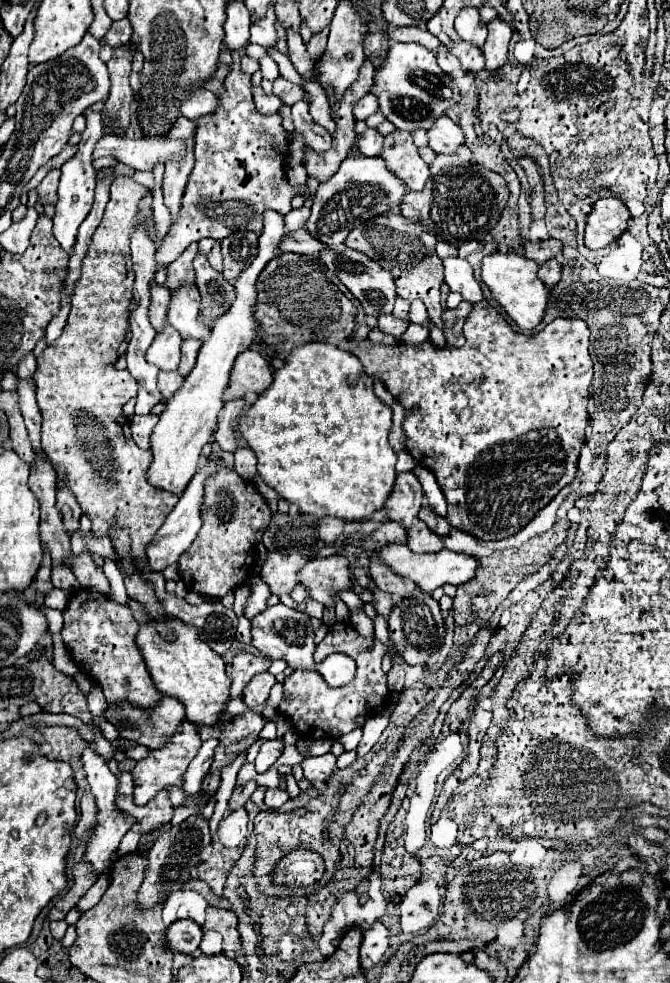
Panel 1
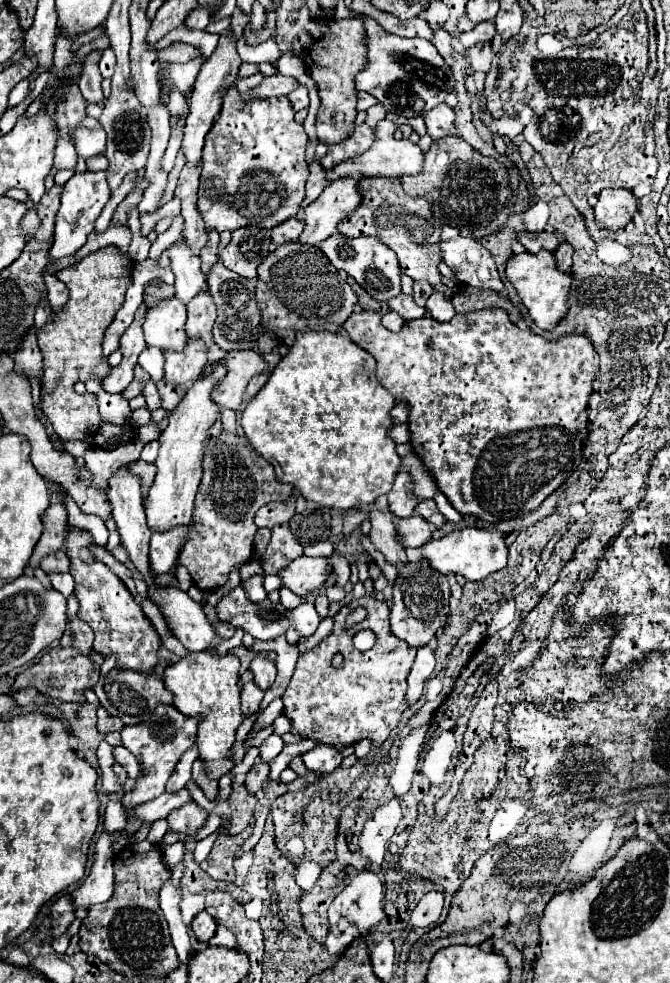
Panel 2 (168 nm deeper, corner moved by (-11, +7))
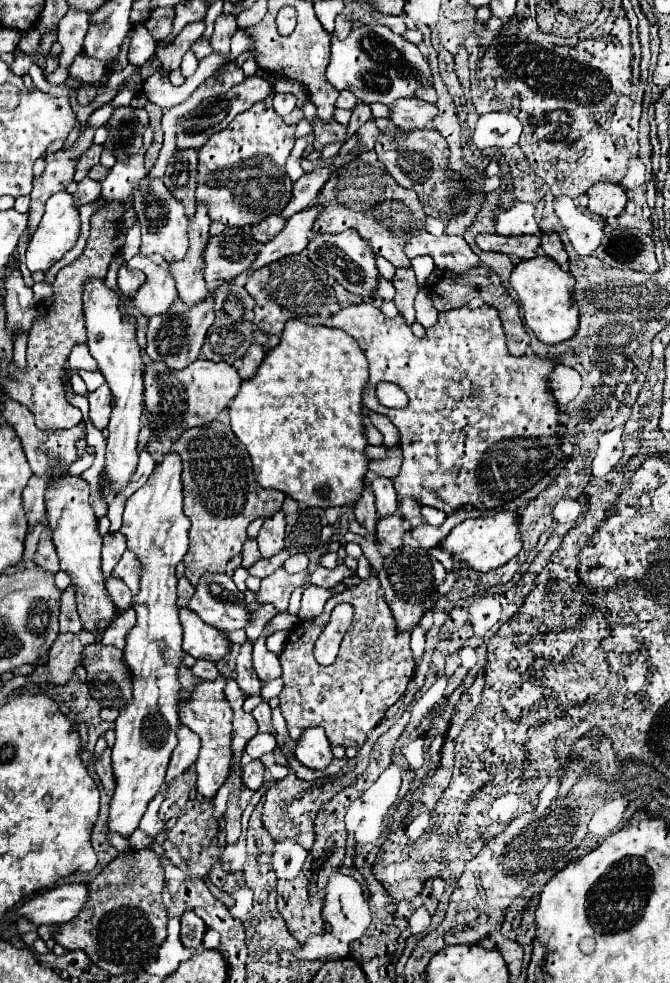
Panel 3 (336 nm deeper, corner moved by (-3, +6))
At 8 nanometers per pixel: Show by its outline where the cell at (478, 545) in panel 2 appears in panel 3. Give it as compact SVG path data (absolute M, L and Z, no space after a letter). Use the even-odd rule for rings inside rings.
M498 512L490 518L464 520L460 526L452 528L452 532L440 542L440 548L448 554L456 556L460 566L466 566L474 572L490 572L512 560L520 552L520 534L518 534L518 516L512 512Z

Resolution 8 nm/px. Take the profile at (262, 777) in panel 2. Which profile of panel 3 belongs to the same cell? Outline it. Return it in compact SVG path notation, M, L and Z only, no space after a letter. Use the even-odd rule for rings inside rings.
M252 760L242 768L242 782L250 790L258 790L264 782L264 766L260 760Z

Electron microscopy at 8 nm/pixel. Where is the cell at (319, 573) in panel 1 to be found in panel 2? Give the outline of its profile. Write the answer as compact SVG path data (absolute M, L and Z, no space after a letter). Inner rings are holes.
M298 557L280 569L278 577L282 581L282 587L288 587L292 593L302 597L314 589L320 589L330 573L332 567L324 557Z

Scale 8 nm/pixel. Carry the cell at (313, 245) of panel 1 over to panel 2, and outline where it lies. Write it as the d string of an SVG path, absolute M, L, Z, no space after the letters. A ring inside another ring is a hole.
M288 219L288 221L276 225L276 227L270 231L270 233L272 233L270 239L272 239L272 243L276 243L276 245L288 243L288 241L296 241L298 235L300 235L300 231L302 231L302 227L304 227L302 221L298 221L298 219Z

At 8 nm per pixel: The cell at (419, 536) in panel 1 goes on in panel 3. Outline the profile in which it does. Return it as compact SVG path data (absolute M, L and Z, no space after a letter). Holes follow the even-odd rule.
M394 514L388 518L380 518L378 526L376 526L376 540L380 544L388 544L390 548L400 548L404 544L404 534L408 532L408 526L404 522L402 516Z

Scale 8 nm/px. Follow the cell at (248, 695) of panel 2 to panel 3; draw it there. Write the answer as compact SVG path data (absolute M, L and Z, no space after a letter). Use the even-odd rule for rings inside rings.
M246 640L240 646L240 650L238 650L238 658L236 658L236 682L238 682L238 688L246 696L258 694L260 688L262 688L262 684L256 678L256 672L252 668L252 642L250 640Z

